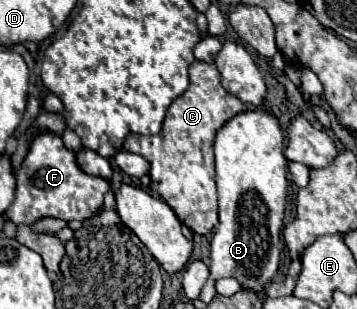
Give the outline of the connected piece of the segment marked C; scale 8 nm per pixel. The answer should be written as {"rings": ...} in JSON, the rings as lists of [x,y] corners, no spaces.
{"rings":[[[195,60],[191,64],[191,82],[185,94],[173,100],[167,110],[163,130],[155,136],[129,134],[123,148],[149,160],[151,182],[159,196],[173,208],[177,218],[195,234],[211,232],[217,220],[217,184],[213,140],[217,130],[235,114],[247,110],[245,104],[221,86],[215,64]]]}

